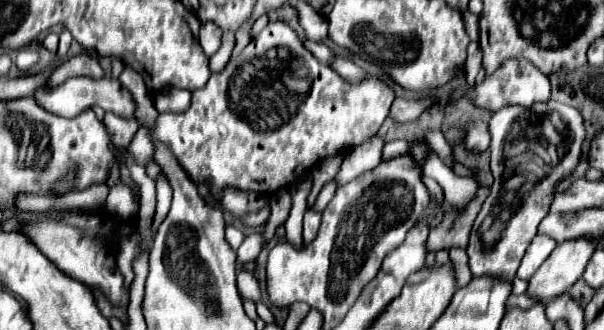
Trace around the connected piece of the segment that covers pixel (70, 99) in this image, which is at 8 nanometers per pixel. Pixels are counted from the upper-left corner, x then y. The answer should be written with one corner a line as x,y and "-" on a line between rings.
72,77
72,79
66,79
62,85
56,85
56,87
50,87
50,85
42,85
34,91
34,99
36,103
46,109
48,113
52,115
60,115
60,117
76,117
80,115
82,111
86,109
92,109
92,107
102,107
104,111
112,111
120,117
128,117
132,119
134,117
134,101
130,99
130,93
116,81
116,79
92,79
92,77

